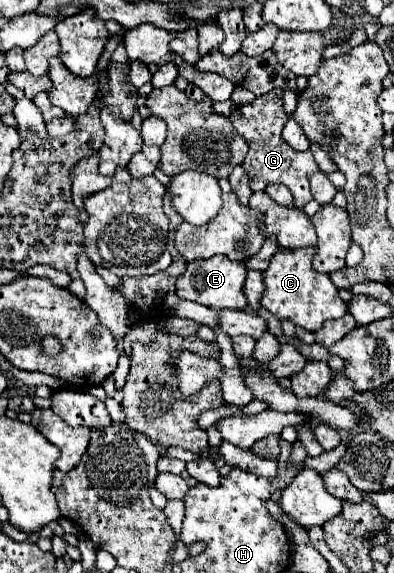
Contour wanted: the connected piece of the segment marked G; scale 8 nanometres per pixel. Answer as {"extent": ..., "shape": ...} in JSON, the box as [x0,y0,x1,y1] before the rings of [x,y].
{"extent":[230,89,318,207],"shape":[[[274,89],[262,97],[256,97],[252,103],[236,107],[230,115],[230,121],[240,137],[246,139],[248,143],[248,153],[242,163],[246,175],[250,177],[250,189],[252,191],[264,191],[272,183],[286,185],[292,195],[296,207],[306,205],[312,199],[310,193],[310,175],[318,171],[318,165],[312,157],[312,151],[294,151],[282,137],[282,129],[288,121],[288,115],[282,109],[282,89]]]}

